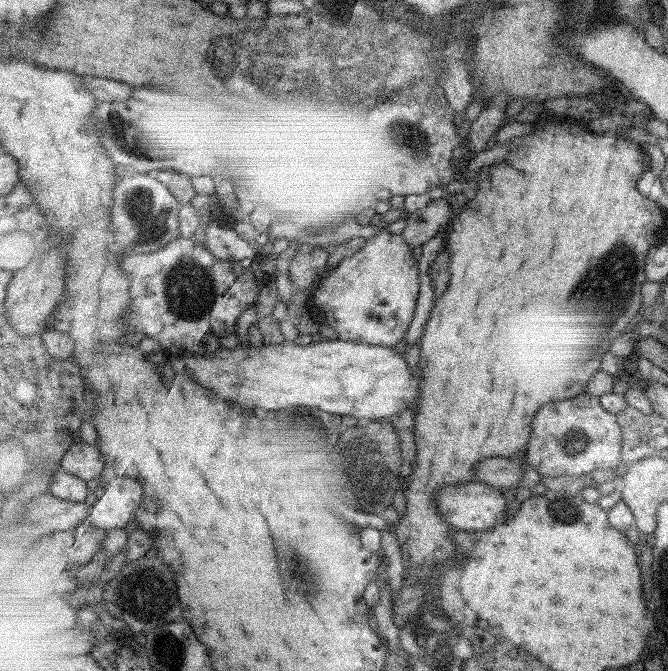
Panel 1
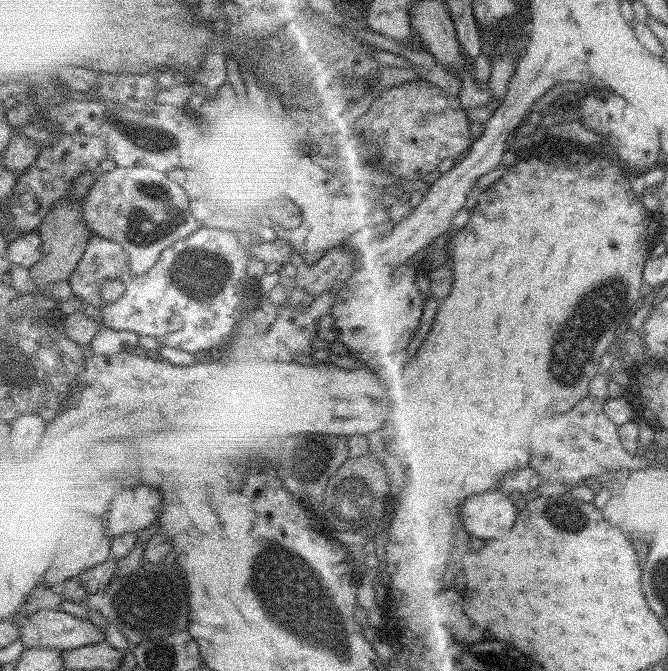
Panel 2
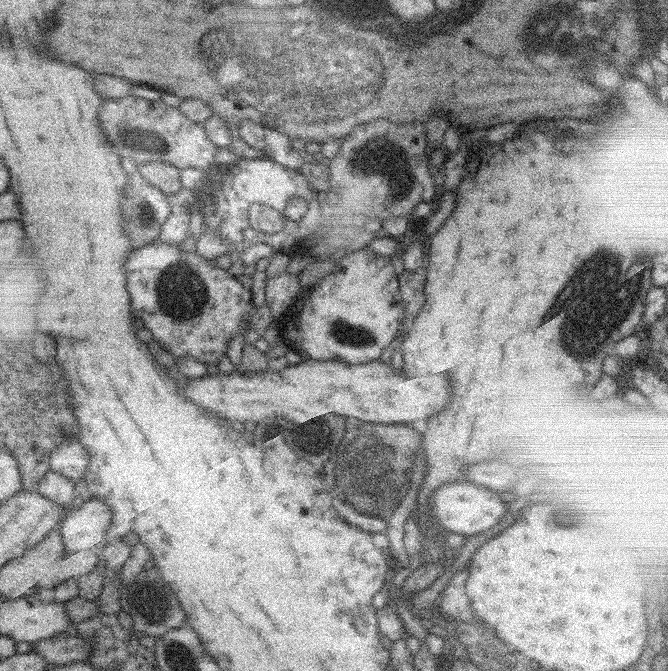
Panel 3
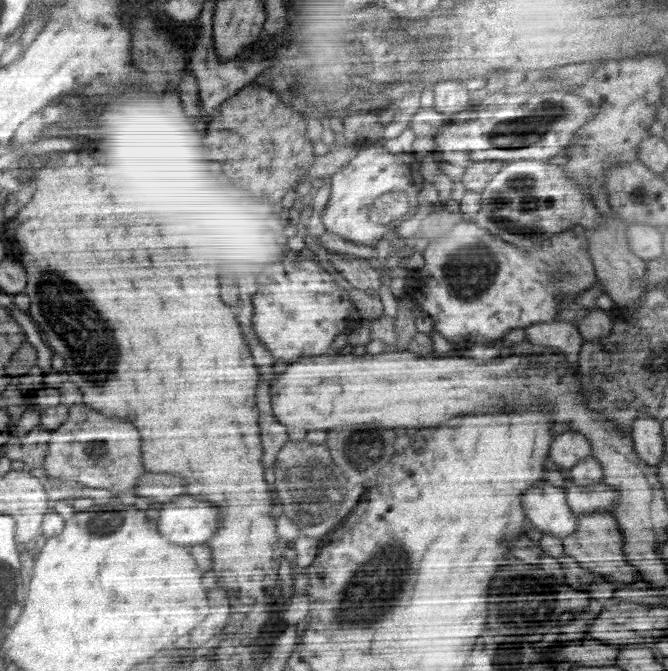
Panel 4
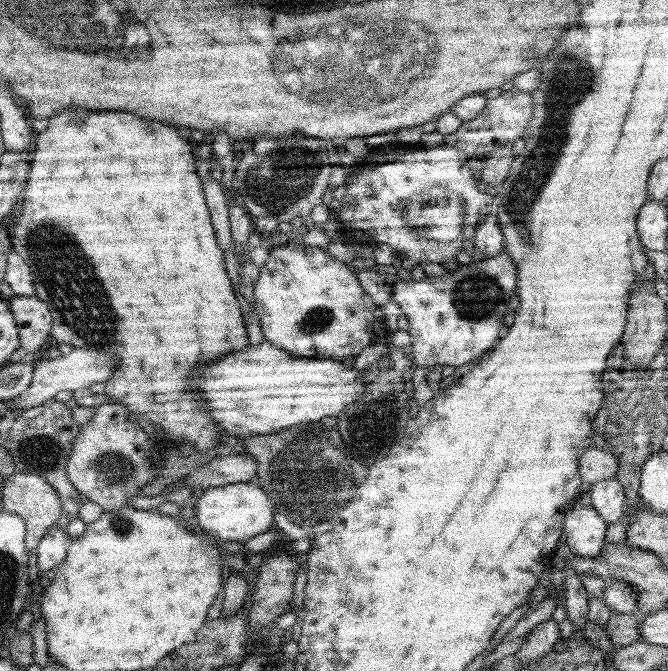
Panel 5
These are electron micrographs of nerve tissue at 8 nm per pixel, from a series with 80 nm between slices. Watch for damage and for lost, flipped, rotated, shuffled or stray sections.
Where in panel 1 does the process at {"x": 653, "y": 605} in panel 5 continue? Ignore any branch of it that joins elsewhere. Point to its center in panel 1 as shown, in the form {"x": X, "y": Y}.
{"x": 55, "y": 565}

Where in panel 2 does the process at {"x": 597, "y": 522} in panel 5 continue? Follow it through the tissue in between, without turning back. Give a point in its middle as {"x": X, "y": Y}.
{"x": 136, "y": 509}

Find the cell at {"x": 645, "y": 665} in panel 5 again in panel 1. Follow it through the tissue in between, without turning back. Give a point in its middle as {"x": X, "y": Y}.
{"x": 75, "y": 642}

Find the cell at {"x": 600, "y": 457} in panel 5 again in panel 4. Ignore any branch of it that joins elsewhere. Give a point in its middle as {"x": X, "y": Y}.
{"x": 569, "y": 448}

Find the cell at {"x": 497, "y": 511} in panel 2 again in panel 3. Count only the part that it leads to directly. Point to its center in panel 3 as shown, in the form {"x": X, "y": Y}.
{"x": 464, "y": 509}

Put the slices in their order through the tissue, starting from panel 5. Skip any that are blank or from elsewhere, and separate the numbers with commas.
5, 3, 1, 4, 2

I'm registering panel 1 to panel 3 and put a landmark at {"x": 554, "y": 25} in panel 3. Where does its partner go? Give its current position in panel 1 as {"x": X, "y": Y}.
{"x": 573, "y": 6}

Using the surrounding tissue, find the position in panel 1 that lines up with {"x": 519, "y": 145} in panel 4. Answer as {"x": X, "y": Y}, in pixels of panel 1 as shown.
{"x": 142, "y": 157}

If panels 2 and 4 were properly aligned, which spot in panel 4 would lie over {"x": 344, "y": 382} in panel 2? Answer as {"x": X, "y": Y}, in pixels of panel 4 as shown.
{"x": 325, "y": 375}

